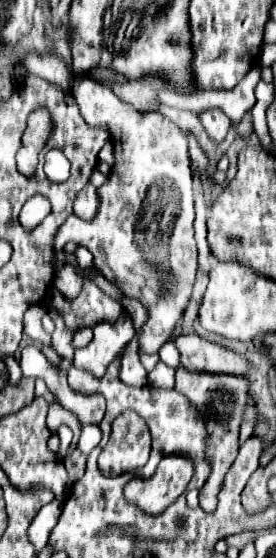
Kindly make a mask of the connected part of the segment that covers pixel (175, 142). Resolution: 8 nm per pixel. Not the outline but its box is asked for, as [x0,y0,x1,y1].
[53,79,197,353]

